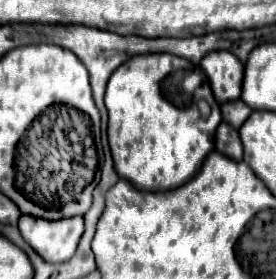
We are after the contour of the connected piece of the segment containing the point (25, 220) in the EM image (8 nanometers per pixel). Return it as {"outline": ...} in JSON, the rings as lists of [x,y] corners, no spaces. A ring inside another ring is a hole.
{"outline":[[[22,215],[18,219],[18,229],[24,241],[46,263],[64,263],[76,253],[78,241],[84,231],[84,219],[70,217],[48,221],[34,215]]]}

